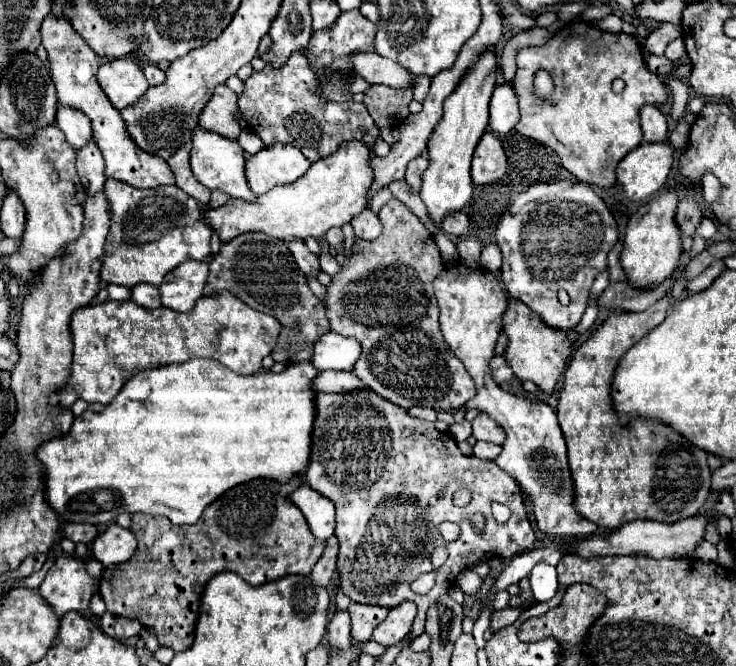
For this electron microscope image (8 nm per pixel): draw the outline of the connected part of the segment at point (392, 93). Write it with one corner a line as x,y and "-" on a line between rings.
371,86
365,92
365,106
379,128
401,124
409,116
409,102
413,100
413,88
387,88

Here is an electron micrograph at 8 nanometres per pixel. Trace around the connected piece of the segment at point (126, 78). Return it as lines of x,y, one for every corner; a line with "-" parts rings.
131,58
103,62
99,66
97,80
117,110
135,104
149,88
141,66
137,66

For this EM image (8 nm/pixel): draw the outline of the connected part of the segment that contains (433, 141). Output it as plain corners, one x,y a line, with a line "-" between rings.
487,50
483,56
459,82
455,92
445,100
443,106
443,118
433,130
429,138
429,168
423,174
423,186
421,186
421,200
427,206
429,220
435,224
437,230
441,228
443,218
451,216
453,212
459,212
463,206
471,202
473,196
473,180
471,180
471,158
473,150
481,138
481,134
487,128
489,118
489,100
497,82
497,62
495,62
495,50

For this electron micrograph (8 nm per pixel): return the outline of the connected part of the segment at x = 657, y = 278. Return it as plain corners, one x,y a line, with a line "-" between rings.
669,188
649,204
643,204
627,222
621,266
627,274
627,280
637,288
647,288
669,278
683,254
681,246
681,228
675,224
675,208
679,204
679,194

